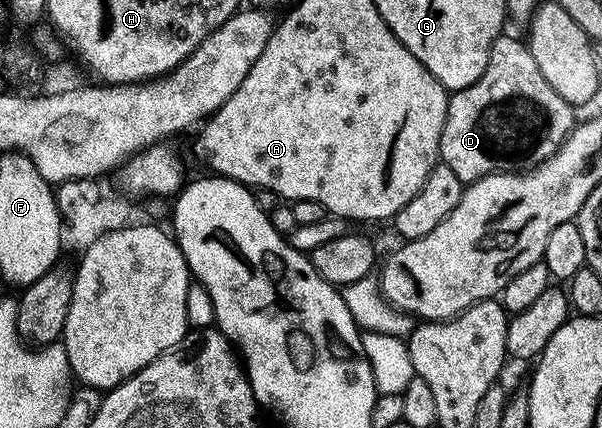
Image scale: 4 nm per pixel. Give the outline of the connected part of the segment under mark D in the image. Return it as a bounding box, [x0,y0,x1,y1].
[440,32,576,184]

